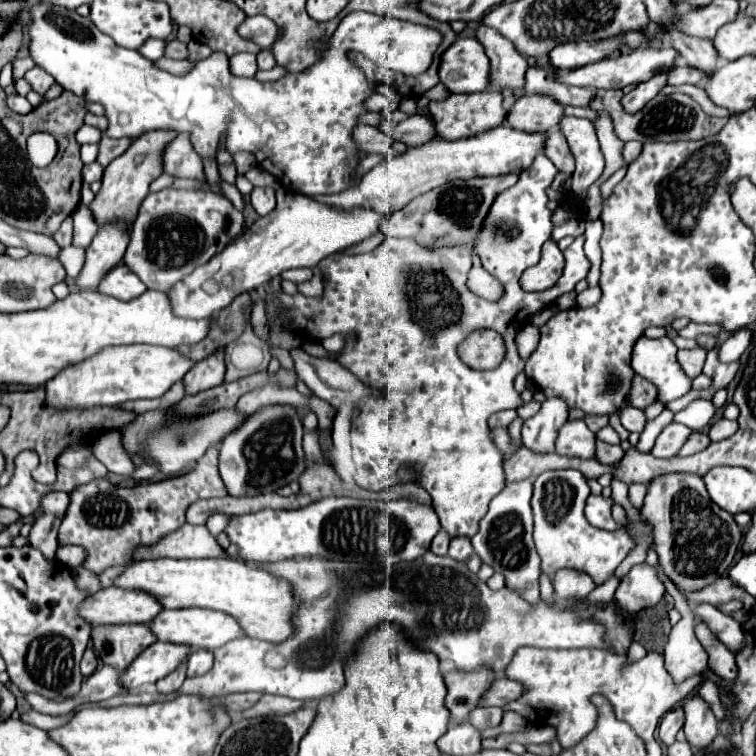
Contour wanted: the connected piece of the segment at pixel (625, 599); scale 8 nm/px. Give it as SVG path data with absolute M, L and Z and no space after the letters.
M642 563L632 567L632 571L620 581L616 589L616 603L618 607L626 609L628 613L636 613L644 607L656 605L664 595L664 585L656 577L656 571Z

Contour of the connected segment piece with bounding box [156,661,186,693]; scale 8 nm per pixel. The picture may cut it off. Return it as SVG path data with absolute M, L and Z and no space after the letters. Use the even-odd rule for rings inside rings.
M182 661L170 675L166 675L164 679L160 679L156 683L156 689L160 693L172 693L172 691L176 691L182 685L184 679L186 679L186 661Z

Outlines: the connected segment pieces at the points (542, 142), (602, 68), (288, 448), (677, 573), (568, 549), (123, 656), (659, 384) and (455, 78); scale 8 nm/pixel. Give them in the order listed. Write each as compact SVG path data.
M498 125L490 131L484 131L480 135L460 139L460 141L444 141L440 137L432 139L432 143L410 147L404 155L392 157L370 169L362 183L336 193L336 195L322 195L314 197L328 205L336 205L340 209L350 207L372 207L374 211L386 213L396 211L408 205L412 199L428 193L432 187L438 187L440 183L452 181L452 179L470 179L470 177L482 177L482 175L508 175L508 173L520 173L526 167L530 167L532 159L536 155L542 155L546 147L546 133L524 133L516 131L512 127Z
M642 47L642 49L634 49L632 53L622 53L618 57L602 59L600 63L590 63L586 67L578 67L578 69L564 73L564 75L558 75L558 77L568 85L578 85L578 87L624 89L626 85L644 83L644 81L652 79L652 75L656 75L656 73L668 73L676 65L676 61L678 61L678 53L672 47L662 47L662 49Z
M274 405L274 407L264 407L258 413L236 431L236 435L228 435L220 447L220 477L224 485L228 487L228 493L234 497L252 497L260 493L270 493L278 491L280 487L298 481L300 475L306 471L306 459L304 459L304 449L302 449L302 421L296 413L294 407L288 405Z
M692 473L654 477L648 485L642 513L654 527L654 549L658 553L660 567L684 591L702 589L722 577L742 539L742 531L734 517L712 503L702 477Z
M576 469L544 471L534 481L532 511L534 511L534 543L542 559L542 571L554 575L562 567L584 571L596 585L606 583L618 563L632 549L632 539L626 531L602 531L592 527L584 517L584 503L590 495L586 477Z
M144 623L96 625L92 627L92 643L104 665L124 671L128 661L140 655L148 645L156 643L156 635Z
M640 337L632 353L632 369L636 371L636 375L656 385L658 401L662 401L664 405L692 389L690 379L684 375L676 359L676 353L678 347L670 337Z
M458 37L440 59L440 81L450 93L478 93L490 85L490 61L474 37Z

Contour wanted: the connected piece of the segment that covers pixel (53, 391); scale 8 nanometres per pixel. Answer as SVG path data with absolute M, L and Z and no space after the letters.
M132 345L132 347L108 347L108 351L100 351L96 359L88 359L78 363L76 367L68 367L46 383L48 403L62 407L94 407L94 405L120 405L130 399L152 399L162 397L176 381L180 381L190 369L194 361L176 349L156 347L156 345Z

